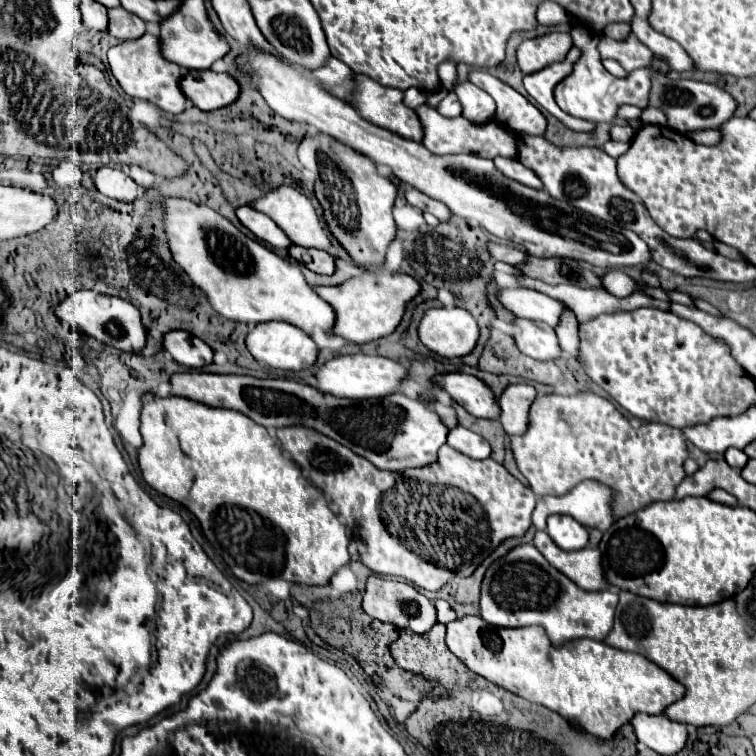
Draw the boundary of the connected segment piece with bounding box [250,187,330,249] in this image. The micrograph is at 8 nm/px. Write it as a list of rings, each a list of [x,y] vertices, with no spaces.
[[[294,187],[272,189],[264,197],[254,199],[250,203],[250,207],[264,213],[264,215],[268,215],[268,217],[272,217],[272,221],[286,233],[286,237],[294,245],[304,245],[304,247],[314,247],[314,249],[328,249],[330,247],[330,239],[328,239],[326,231],[320,225],[320,219],[318,219],[316,211],[314,211],[314,205],[298,189],[294,189]]]

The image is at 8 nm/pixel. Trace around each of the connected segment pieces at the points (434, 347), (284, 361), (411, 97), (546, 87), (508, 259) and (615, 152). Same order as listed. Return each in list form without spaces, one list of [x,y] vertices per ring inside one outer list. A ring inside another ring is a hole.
[[[460,307],[456,309],[428,309],[418,327],[420,341],[440,357],[464,357],[474,351],[480,327],[472,315]]]
[[[270,321],[270,323],[258,323],[246,337],[246,347],[254,355],[256,361],[266,363],[274,369],[288,369],[288,371],[302,371],[316,363],[318,359],[318,347],[302,329],[282,323],[282,321]]]
[[[416,87],[404,91],[404,103],[408,103],[408,107],[416,109],[416,107],[422,105],[424,101],[426,101],[426,93],[424,93],[424,91],[418,91]]]
[[[573,46],[566,57],[566,61],[562,63],[554,63],[550,65],[548,69],[542,69],[538,73],[532,73],[528,77],[524,77],[524,87],[526,91],[536,97],[536,101],[548,111],[552,113],[556,119],[560,119],[566,127],[574,129],[574,131],[594,131],[596,125],[594,123],[588,123],[588,121],[582,121],[582,125],[578,125],[578,119],[576,117],[570,117],[566,115],[554,101],[554,87],[572,71],[572,65],[578,61],[581,56],[581,51],[576,46]]]
[[[490,243],[488,249],[492,251],[492,257],[496,261],[504,261],[504,263],[510,263],[510,265],[522,265],[522,263],[528,261],[528,253],[526,251],[520,251],[516,247],[506,247],[506,245]]]
[[[608,141],[606,145],[604,145],[604,151],[610,155],[610,157],[614,157],[614,159],[618,159],[624,151],[628,149],[628,143],[622,143],[622,141]]]

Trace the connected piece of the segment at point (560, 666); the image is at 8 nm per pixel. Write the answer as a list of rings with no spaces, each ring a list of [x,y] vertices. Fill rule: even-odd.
[[[464,615],[446,627],[448,649],[470,671],[522,699],[556,711],[600,739],[612,737],[636,713],[662,713],[684,695],[684,687],[646,657],[608,647],[602,641],[576,639],[554,647],[542,627],[492,627],[474,615]],[[498,635],[502,639],[500,651]]]

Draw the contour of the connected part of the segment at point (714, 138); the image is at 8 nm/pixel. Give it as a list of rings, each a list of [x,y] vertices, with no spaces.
[[[690,131],[686,133],[686,137],[690,137],[694,143],[702,143],[702,145],[716,145],[720,141],[720,131]]]

